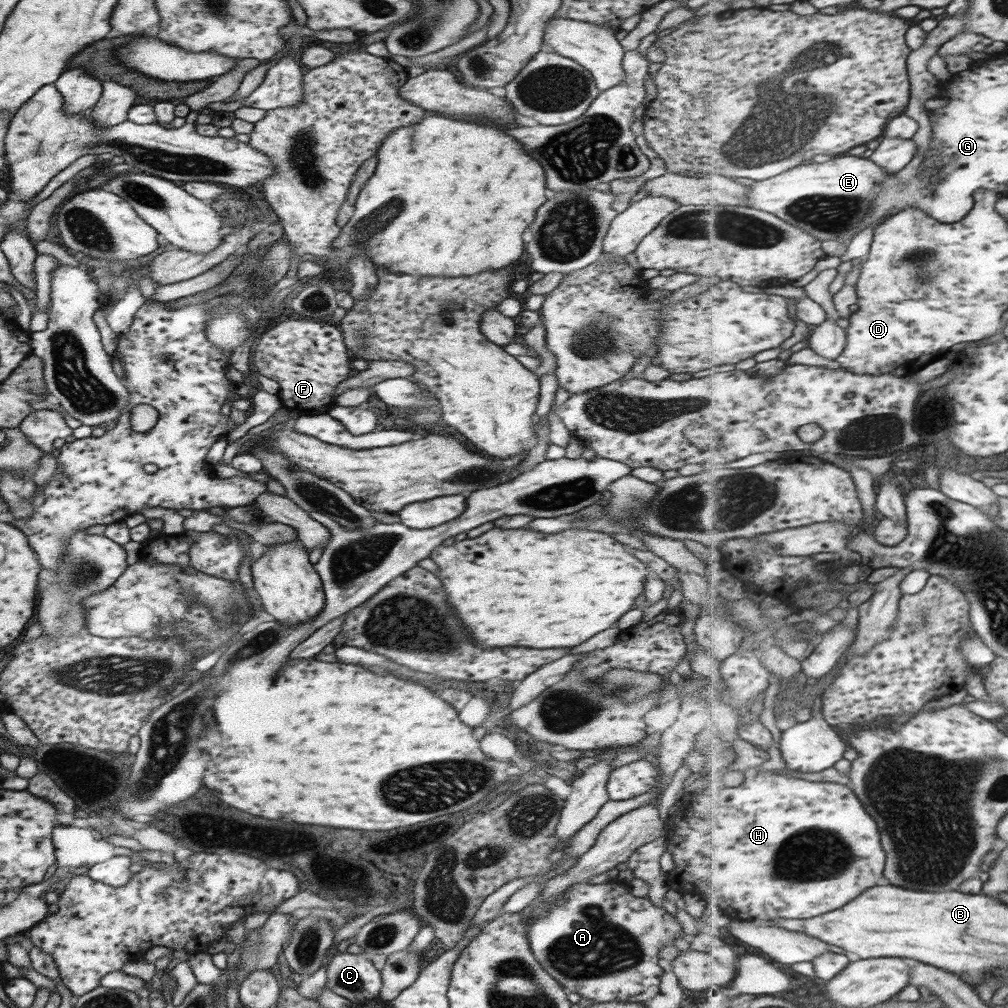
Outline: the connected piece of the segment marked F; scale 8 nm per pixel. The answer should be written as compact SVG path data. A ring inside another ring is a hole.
M285 319L261 334L255 344L252 364L261 376L279 385L276 396L286 410L299 414L327 412L333 403L331 394L338 382L353 373L351 355L346 350L342 334L333 325L316 319Z

